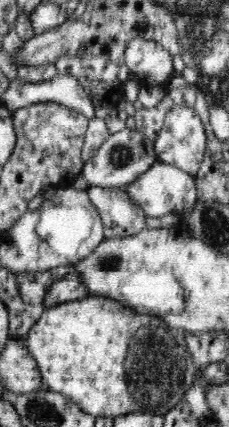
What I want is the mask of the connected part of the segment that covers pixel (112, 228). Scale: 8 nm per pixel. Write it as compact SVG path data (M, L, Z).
M87 187L88 198L98 209L106 238L136 236L146 228L148 214L139 208L127 192L116 188Z

